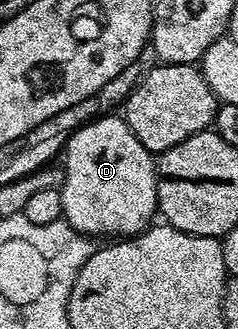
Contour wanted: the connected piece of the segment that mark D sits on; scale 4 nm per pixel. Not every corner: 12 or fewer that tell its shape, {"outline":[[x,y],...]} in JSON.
{"outline":[[123,116],[62,150],[63,220],[134,237],[158,213],[153,154]]}

